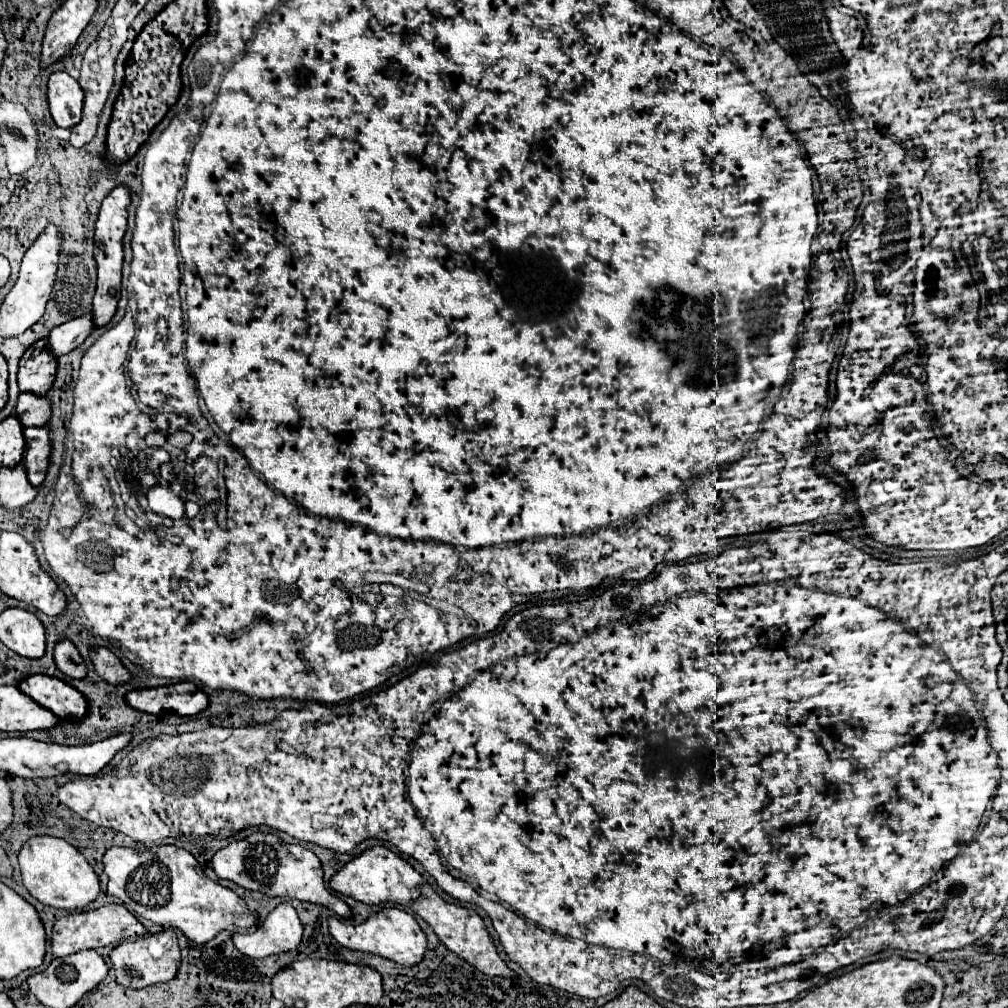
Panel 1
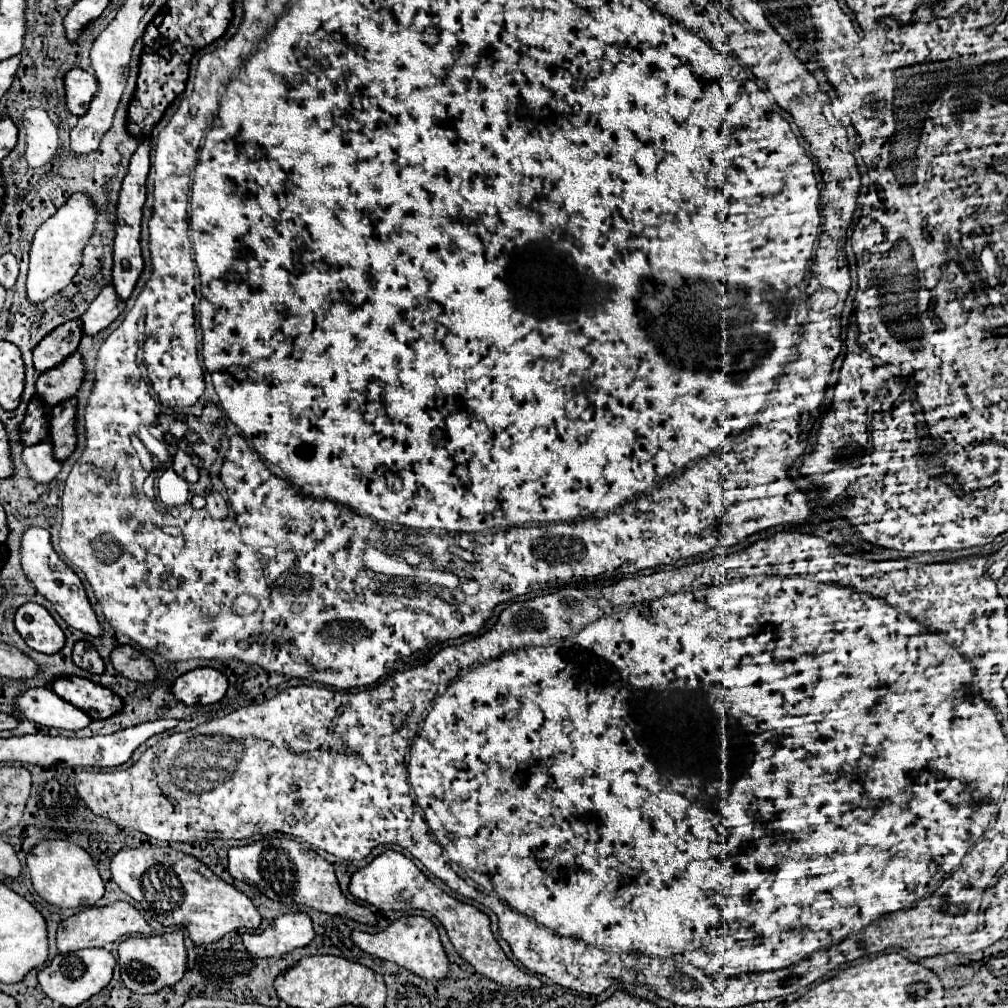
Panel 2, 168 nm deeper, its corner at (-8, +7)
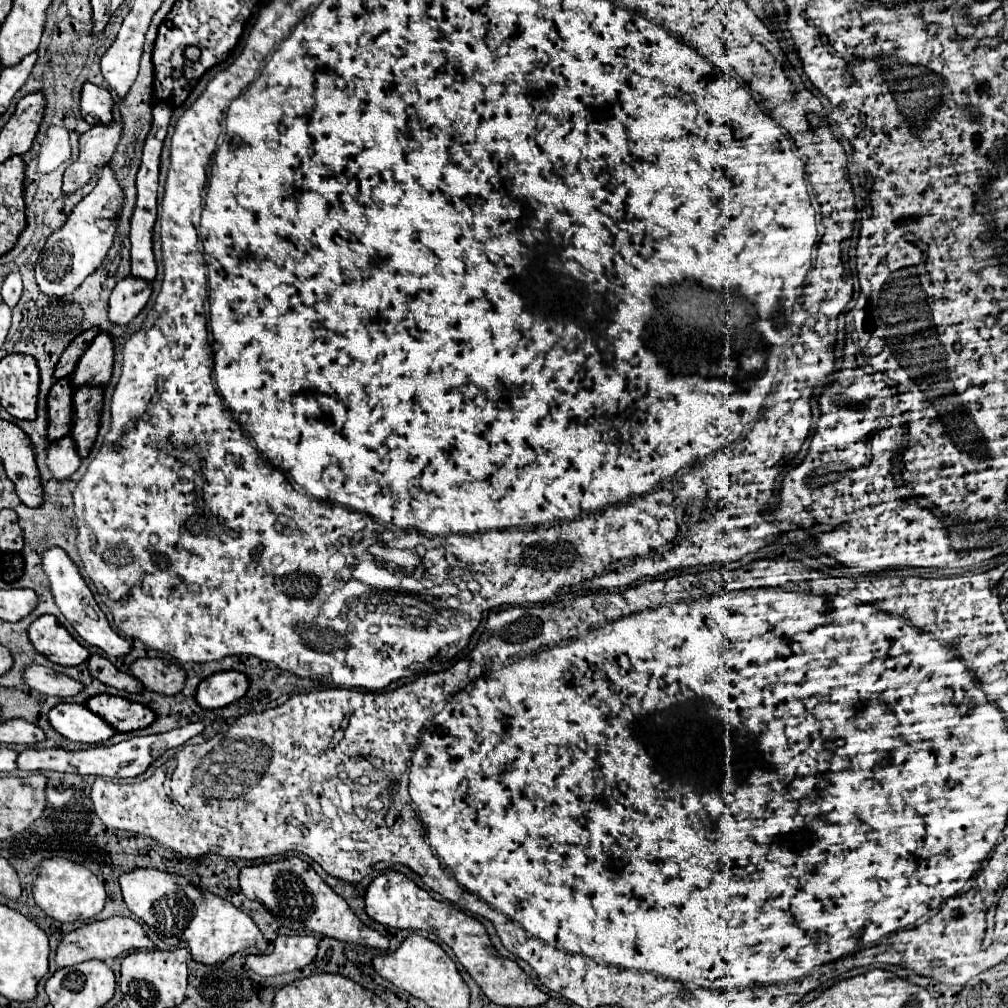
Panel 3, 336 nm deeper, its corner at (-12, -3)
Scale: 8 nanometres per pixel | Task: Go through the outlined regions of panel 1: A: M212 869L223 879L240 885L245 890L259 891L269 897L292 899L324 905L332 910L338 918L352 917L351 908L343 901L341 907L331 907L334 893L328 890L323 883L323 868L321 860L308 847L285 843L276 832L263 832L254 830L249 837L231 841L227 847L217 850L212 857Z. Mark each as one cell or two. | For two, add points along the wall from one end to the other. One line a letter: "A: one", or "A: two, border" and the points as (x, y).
A: one

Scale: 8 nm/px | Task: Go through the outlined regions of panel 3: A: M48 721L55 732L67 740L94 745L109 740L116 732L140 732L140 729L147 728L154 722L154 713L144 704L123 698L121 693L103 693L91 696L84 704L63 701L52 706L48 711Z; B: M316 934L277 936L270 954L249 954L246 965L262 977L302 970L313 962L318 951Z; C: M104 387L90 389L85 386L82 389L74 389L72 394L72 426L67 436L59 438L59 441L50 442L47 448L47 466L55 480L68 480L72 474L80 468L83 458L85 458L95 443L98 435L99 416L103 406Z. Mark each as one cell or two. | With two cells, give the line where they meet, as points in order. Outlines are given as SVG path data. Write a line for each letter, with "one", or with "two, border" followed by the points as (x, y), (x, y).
A: two, border (84, 704), (100, 717), (116, 731)
B: one
C: two, border (69, 432), (75, 452), (82, 458)

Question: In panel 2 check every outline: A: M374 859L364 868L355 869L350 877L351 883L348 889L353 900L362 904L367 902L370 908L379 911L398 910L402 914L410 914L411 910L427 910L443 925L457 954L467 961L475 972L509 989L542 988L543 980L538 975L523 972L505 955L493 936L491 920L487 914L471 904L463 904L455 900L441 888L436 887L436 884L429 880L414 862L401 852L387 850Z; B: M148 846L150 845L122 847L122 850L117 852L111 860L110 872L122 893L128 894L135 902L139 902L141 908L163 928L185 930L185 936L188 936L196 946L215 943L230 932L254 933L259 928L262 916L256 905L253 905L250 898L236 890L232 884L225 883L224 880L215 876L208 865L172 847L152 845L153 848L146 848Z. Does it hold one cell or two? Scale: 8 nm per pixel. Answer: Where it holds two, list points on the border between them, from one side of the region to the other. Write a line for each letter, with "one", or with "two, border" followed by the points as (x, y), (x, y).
A: one
B: one

